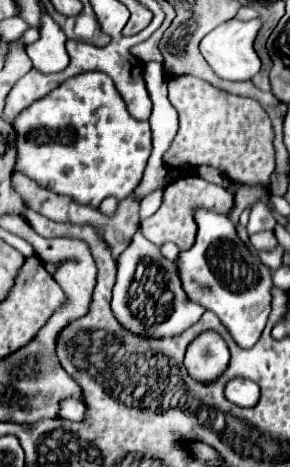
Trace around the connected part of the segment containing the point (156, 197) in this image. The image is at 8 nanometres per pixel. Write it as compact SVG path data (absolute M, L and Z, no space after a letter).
M168 178L164 180L164 184L158 188L158 190L154 190L154 192L150 192L148 196L144 196L142 198L142 204L140 204L140 218L144 220L144 218L148 218L148 216L152 216L158 208L160 208L160 204L162 204L162 194L164 194L164 188L168 186Z

